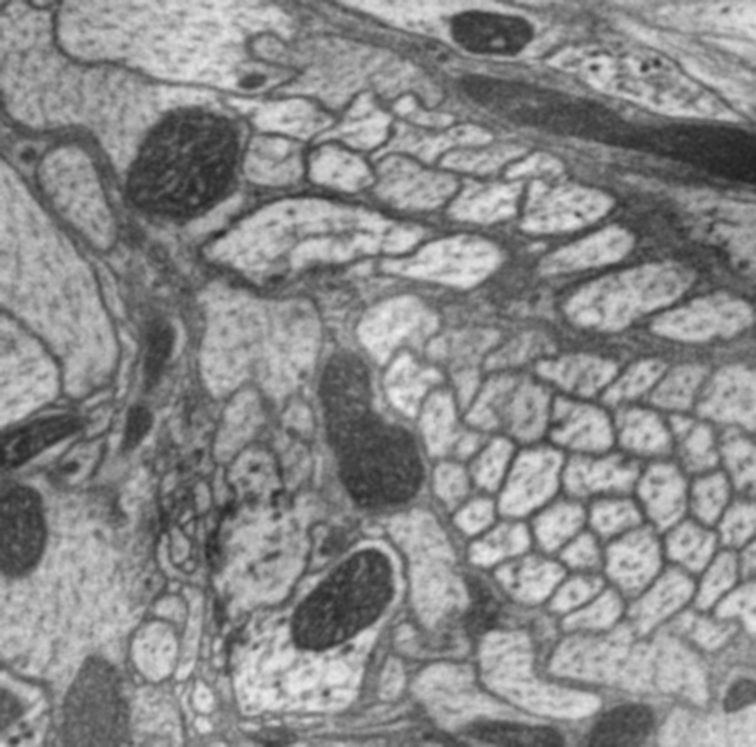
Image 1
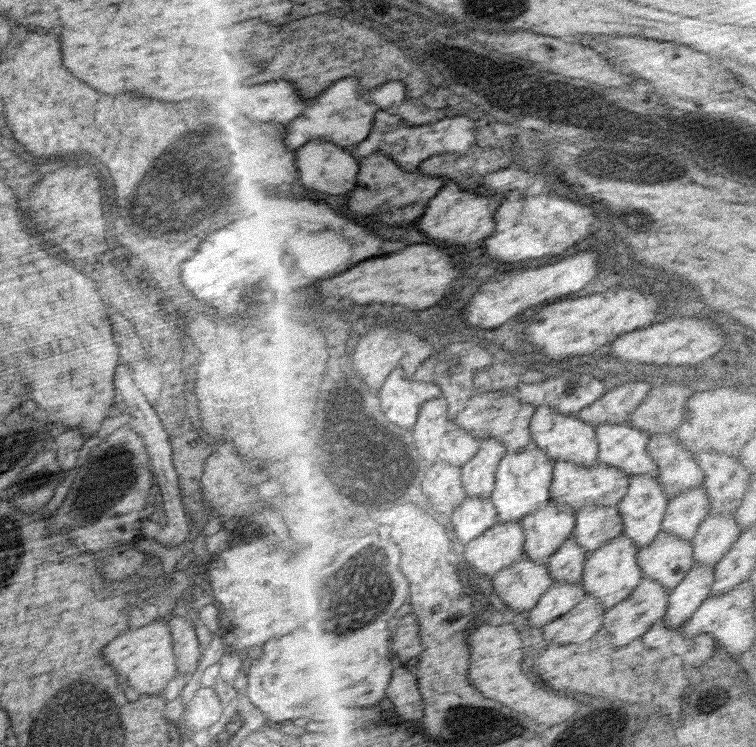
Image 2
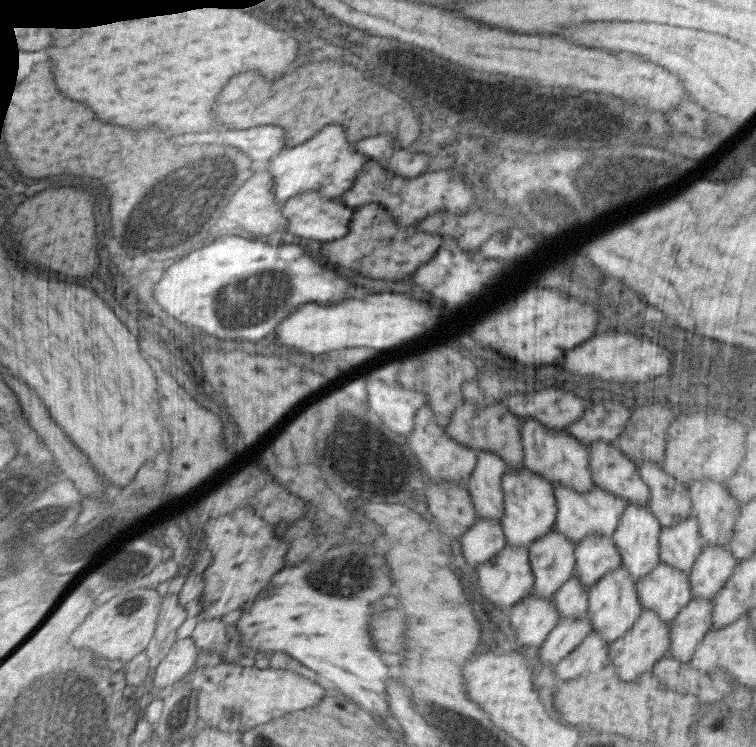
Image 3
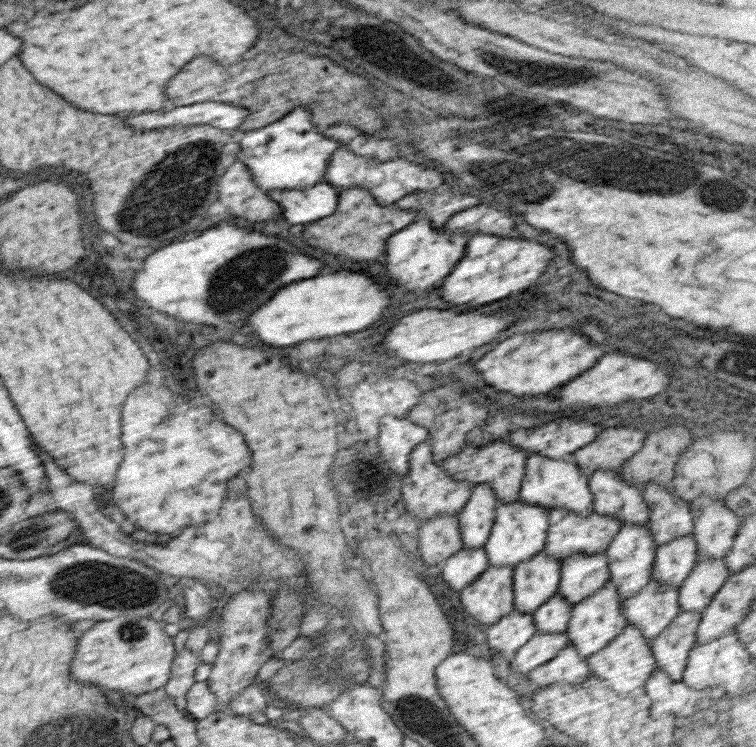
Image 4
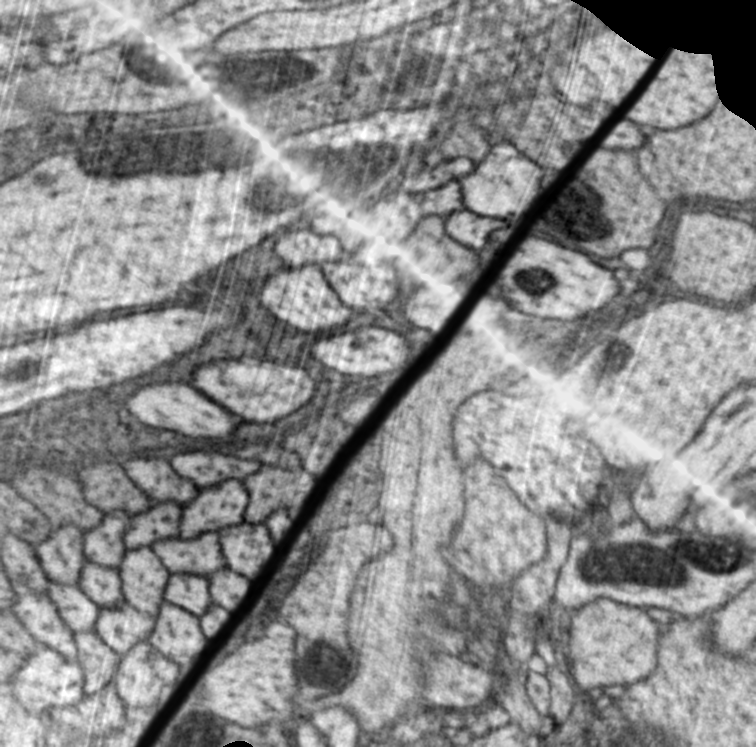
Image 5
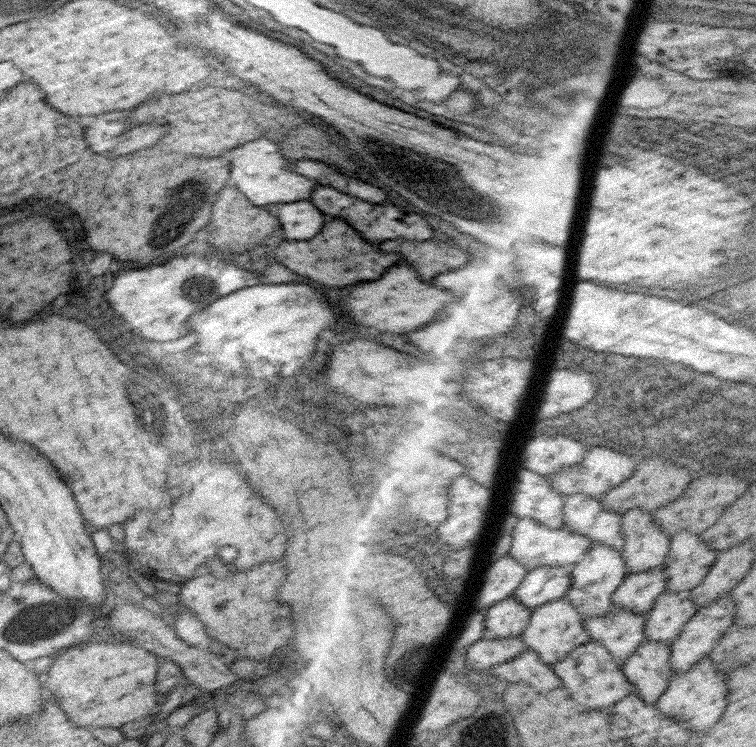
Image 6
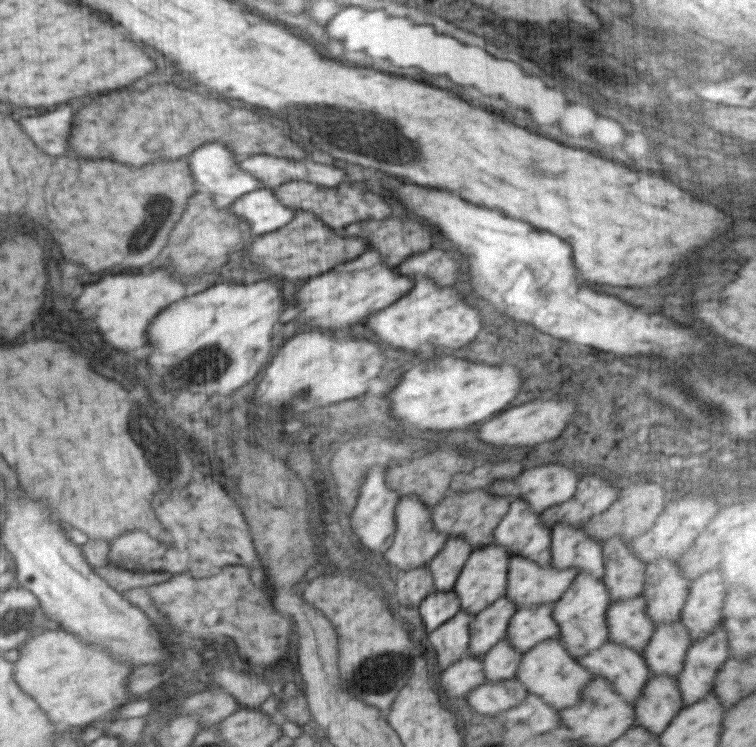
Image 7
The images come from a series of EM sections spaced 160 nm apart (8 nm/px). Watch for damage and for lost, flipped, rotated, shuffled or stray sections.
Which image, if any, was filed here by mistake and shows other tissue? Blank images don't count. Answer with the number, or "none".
none

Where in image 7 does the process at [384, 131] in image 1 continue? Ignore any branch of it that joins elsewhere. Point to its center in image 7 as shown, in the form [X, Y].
[215, 169]

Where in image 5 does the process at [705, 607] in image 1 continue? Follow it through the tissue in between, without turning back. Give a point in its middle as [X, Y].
[98, 664]

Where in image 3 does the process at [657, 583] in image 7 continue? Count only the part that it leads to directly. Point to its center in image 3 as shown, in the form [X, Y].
[715, 509]

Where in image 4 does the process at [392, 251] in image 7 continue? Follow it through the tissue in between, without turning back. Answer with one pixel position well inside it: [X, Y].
[440, 206]

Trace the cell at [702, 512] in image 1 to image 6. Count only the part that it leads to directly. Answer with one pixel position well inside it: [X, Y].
[637, 593]

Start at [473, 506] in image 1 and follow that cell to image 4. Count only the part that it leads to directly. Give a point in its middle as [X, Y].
[461, 569]

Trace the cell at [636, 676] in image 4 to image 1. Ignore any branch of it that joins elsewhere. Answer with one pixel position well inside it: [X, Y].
[675, 588]

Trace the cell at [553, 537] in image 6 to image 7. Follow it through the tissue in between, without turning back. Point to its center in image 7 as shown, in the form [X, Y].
[527, 584]

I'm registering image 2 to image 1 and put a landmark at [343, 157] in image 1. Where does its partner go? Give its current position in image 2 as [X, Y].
[346, 142]

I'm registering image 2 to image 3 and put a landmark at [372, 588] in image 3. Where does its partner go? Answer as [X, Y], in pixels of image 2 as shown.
[373, 603]

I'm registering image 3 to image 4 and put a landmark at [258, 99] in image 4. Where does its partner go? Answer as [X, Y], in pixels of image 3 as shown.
[271, 127]

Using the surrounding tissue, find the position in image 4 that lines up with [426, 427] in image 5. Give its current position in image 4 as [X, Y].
[288, 468]

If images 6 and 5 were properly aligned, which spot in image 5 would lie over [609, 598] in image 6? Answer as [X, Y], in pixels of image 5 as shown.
[140, 612]

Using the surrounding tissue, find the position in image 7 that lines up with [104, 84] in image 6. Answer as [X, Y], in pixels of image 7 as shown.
[63, 70]

